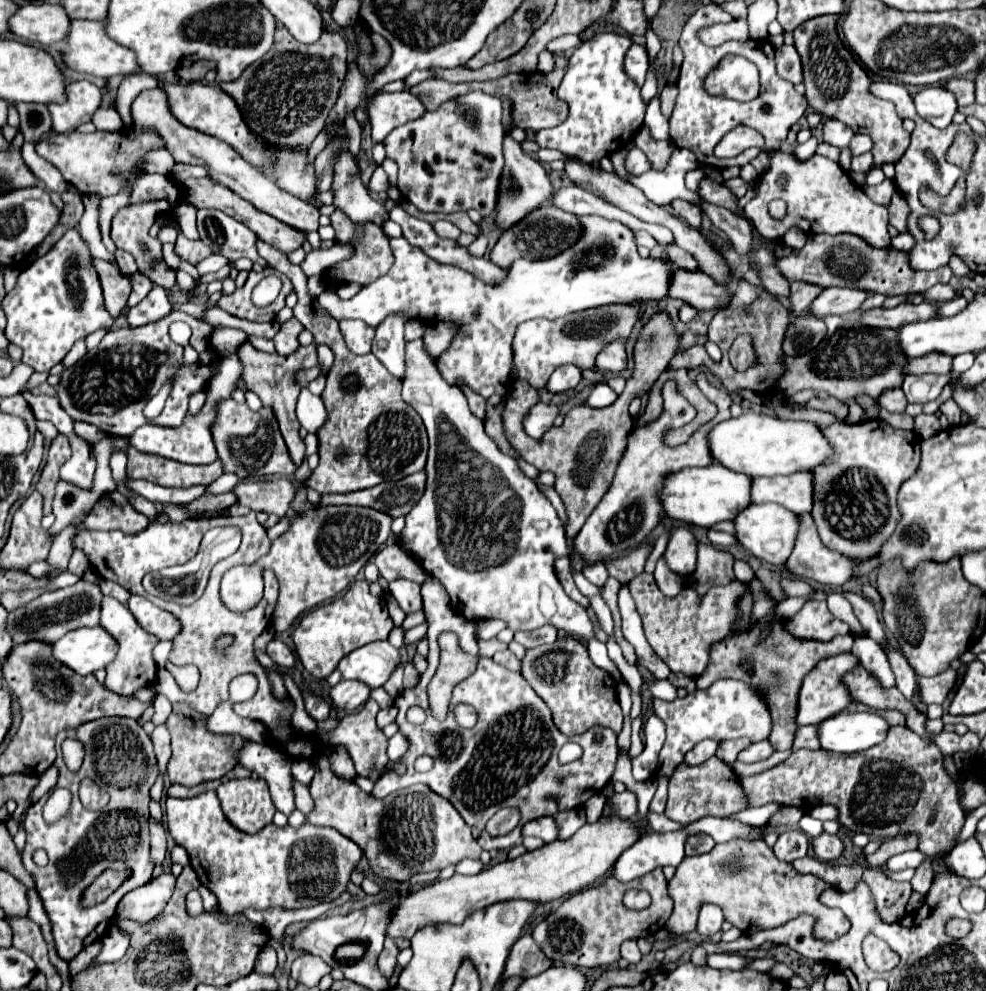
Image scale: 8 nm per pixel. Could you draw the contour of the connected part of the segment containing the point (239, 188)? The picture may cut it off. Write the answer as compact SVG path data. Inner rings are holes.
M161 88L143 90L133 100L131 118L133 118L133 124L141 130L155 130L155 134L161 136L161 140L165 142L165 148L171 152L175 162L203 166L213 180L231 188L235 194L239 194L241 198L251 202L261 212L275 216L279 222L283 222L303 234L309 234L319 228L319 222L317 222L319 208L317 206L311 206L311 204L287 194L285 190L277 188L277 184L269 176L265 176L263 172L253 168L249 162L245 162L235 152L235 148L231 148L227 142L221 142L221 140L211 138L207 134L199 134L197 130L191 130L191 128L175 122L175 118L171 118L171 110L167 110L167 94L163 94Z

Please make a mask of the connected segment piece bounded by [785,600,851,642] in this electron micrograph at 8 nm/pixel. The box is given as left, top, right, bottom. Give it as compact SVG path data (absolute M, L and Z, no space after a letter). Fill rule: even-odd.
M817 600L807 602L799 614L795 614L793 618L789 618L785 622L785 626L797 638L811 638L811 640L819 640L819 642L829 642L837 634L851 632L849 624L845 624L843 620L837 620L829 612L827 604L817 602Z

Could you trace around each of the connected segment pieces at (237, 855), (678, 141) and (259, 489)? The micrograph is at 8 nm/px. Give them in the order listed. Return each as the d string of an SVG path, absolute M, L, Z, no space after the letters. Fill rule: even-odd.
M203 792L193 798L167 798L167 828L173 840L183 846L189 852L191 866L197 872L197 878L203 886L207 886L219 900L219 906L225 914L233 916L239 914L245 908L309 908L319 902L331 902L341 892L345 892L345 886L351 876L351 868L361 860L361 848L343 836L341 832L335 832L333 828L317 828L311 824L305 824L301 828L285 826L279 828L275 824L265 826L257 834L243 834L241 830L235 830L231 822L225 820L221 812L221 804L215 792Z
M697 12L687 20L683 34L681 34L681 48L685 54L679 78L675 82L679 96L677 96L677 104L673 110L673 116L669 120L669 128L671 128L671 140L675 142L675 146L679 148L689 148L695 156L699 164L707 164L707 166L717 166L717 168L727 168L727 166L745 166L751 158L755 158L755 154L751 154L753 150L745 150L735 158L717 158L713 154L715 144L721 140L721 136L729 130L733 130L739 124L751 126L757 132L763 134L765 138L765 146L769 150L779 150L781 144L787 138L787 132L793 124L797 124L797 120L801 116L805 116L807 110L807 100L795 92L793 84L779 78L775 72L775 48L771 46L771 42L767 40L747 40L747 42L725 42L721 46L707 46L697 38ZM727 54L739 54L749 58L757 68L759 68L759 76L761 76L761 90L759 96L751 102L735 102L735 100L727 100L721 96L711 96L705 90L705 76L721 62L723 56Z
M273 478L265 482L243 480L235 486L235 492L239 496L239 504L249 506L255 512L275 514L279 518L285 516L287 506L295 496L295 488L287 478Z

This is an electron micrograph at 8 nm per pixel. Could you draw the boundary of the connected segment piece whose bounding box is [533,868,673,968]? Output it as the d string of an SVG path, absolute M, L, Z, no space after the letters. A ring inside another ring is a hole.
M655 868L641 878L631 882L619 882L615 876L607 876L607 880L599 886L585 888L569 896L555 912L551 912L545 920L541 920L533 928L533 938L543 950L543 954L555 962L565 966L577 968L595 968L595 966L609 966L619 960L619 946L633 938L645 938L657 934L665 928L667 918L671 916L673 900L667 894L667 880L663 876L663 868ZM631 888L647 890L653 898L651 906L645 910L629 910L623 906L623 894Z

